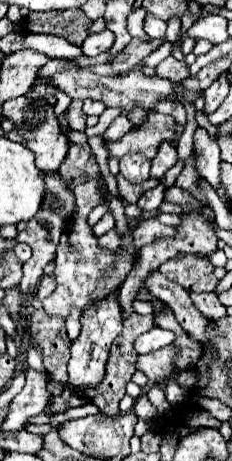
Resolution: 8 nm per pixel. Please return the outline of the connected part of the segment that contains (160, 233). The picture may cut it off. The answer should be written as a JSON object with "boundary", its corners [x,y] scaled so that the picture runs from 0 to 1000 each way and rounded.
{"boundary":[[[668,475],[608,479],[608,492],[582,497],[582,540],[608,540],[616,531],[634,531],[685,514],[711,514],[711,510],[746,510],[746,492],[720,492]]]}

